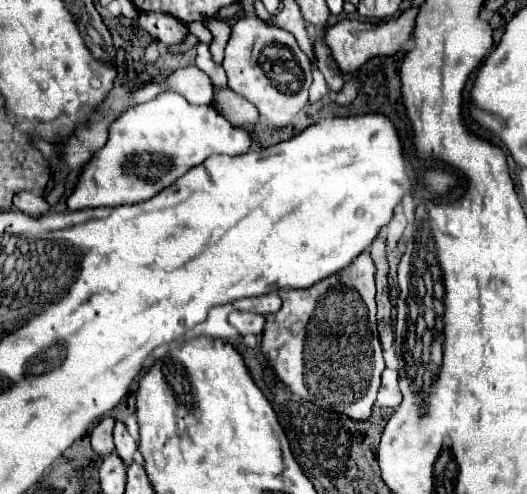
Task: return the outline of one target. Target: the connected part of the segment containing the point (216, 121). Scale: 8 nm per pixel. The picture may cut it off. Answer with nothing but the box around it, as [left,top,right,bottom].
[67,92,251,210]

